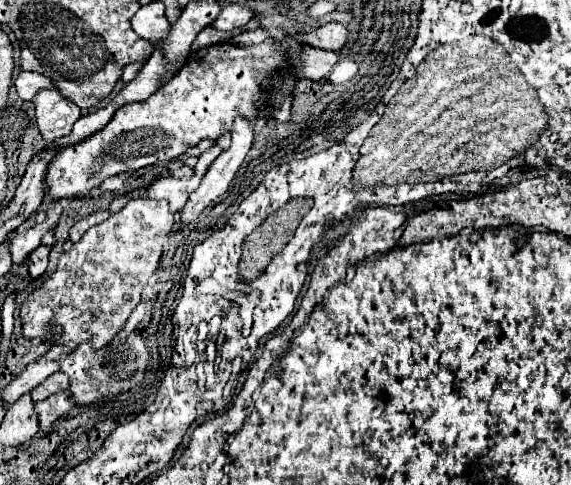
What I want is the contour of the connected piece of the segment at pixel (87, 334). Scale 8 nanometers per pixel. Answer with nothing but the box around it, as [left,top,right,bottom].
[21,200,173,350]

